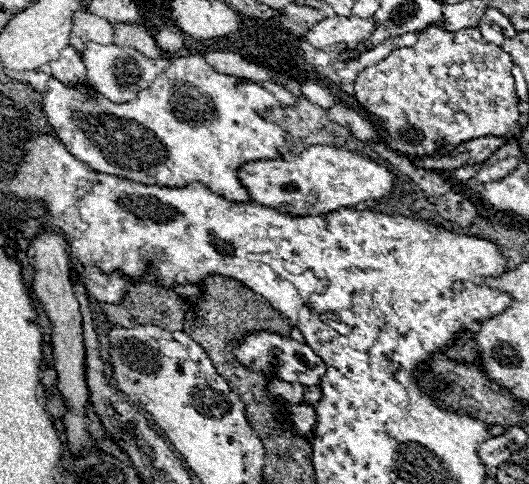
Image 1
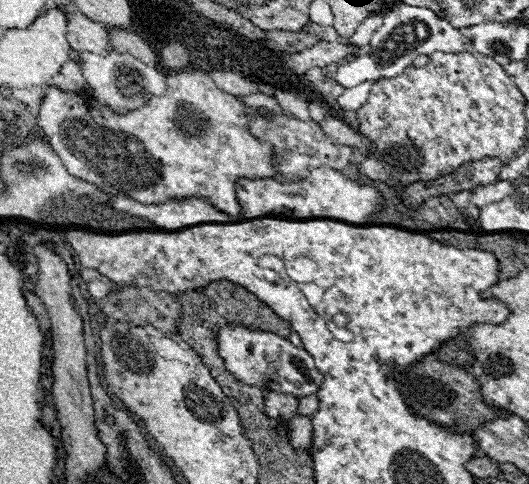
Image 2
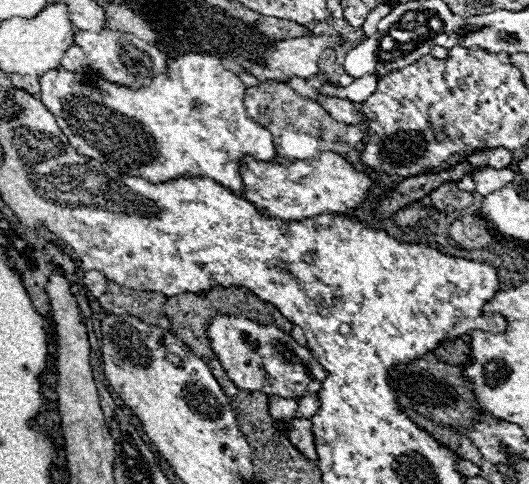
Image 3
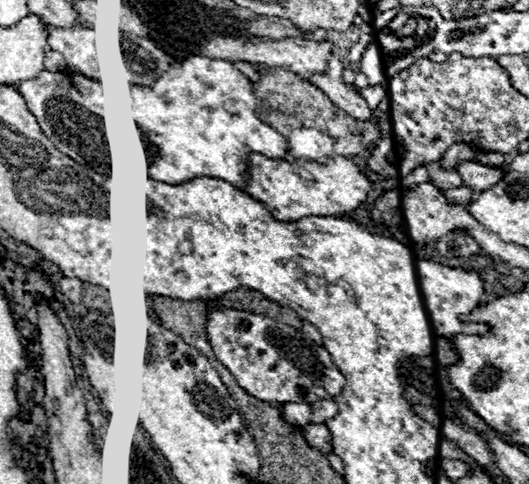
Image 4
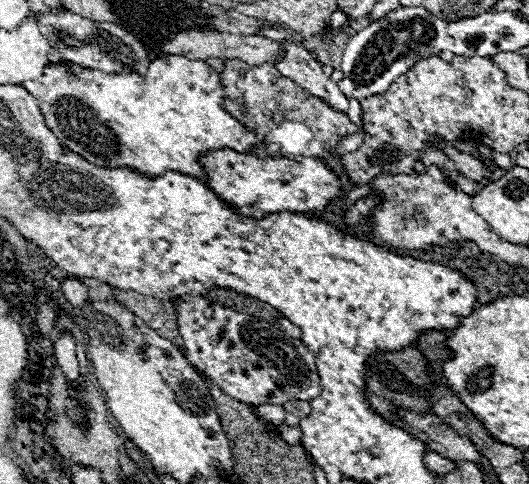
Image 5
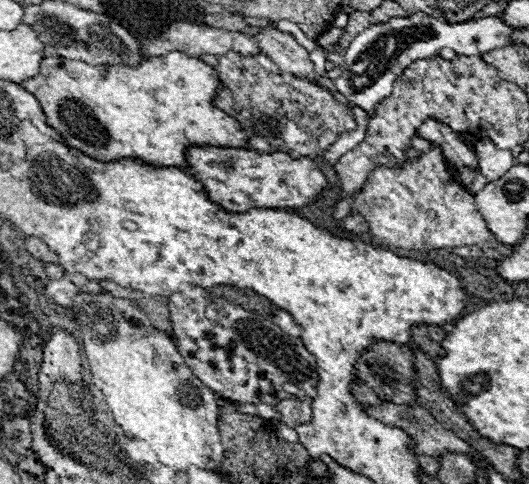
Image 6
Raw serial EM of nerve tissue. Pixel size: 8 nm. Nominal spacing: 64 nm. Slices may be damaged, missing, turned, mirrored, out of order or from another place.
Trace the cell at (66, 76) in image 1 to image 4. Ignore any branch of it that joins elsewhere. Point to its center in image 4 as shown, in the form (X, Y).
(53, 61)

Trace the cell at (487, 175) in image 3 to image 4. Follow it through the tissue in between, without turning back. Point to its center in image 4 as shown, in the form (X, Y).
(481, 178)

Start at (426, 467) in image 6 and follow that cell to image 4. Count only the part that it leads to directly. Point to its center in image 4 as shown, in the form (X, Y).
(455, 469)

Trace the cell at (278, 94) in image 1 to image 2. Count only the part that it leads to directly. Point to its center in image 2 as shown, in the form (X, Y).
(265, 101)

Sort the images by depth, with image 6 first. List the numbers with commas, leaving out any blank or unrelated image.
6, 5, 4, 3, 2, 1

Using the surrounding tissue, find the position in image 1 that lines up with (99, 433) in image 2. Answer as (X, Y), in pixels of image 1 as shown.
(100, 426)

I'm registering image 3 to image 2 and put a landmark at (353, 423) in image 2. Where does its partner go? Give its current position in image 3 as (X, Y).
(357, 423)

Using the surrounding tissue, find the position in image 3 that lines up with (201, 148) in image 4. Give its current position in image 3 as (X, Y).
(186, 142)

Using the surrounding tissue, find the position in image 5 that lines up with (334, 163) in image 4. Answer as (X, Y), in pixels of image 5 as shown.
(313, 164)

